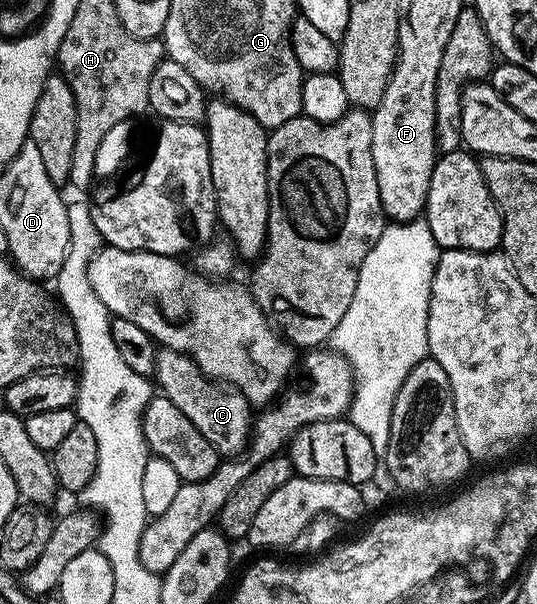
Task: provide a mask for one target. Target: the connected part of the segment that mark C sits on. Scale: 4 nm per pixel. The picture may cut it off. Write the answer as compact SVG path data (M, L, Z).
M168 349L158 350L155 383L160 394L165 395L207 441L217 450L218 456L236 457L248 448L251 442L251 404L236 389L230 389L214 381L198 369L189 355Z

